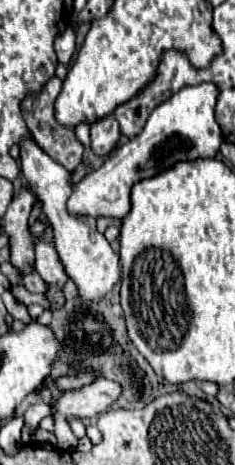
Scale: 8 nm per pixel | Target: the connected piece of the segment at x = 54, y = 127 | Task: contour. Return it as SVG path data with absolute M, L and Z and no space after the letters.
M53 76L51 80L47 80L47 82L43 84L43 88L41 88L39 92L27 94L27 96L21 100L21 116L25 118L27 128L31 130L35 142L37 142L43 150L53 150L53 158L55 158L61 166L65 166L69 172L73 172L73 170L79 166L79 162L81 162L83 146L77 142L75 132L69 130L69 128L65 128L65 126L61 126L61 124L55 120L55 116L53 116L53 102L55 102L55 98L59 96L61 86L63 86L63 82L61 82L57 76Z

